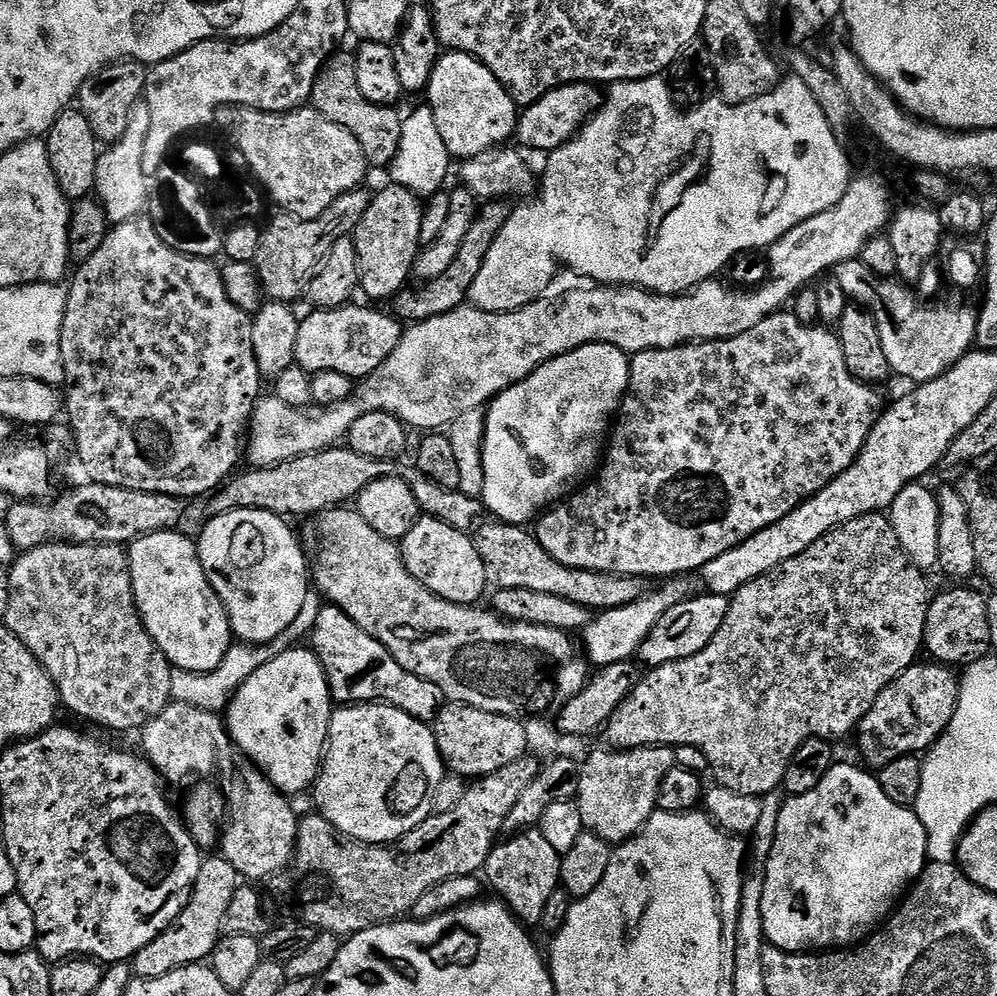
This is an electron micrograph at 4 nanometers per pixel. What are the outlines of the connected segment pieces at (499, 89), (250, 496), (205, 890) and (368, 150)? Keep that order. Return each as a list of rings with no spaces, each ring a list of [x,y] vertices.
[[[445,51],[430,74],[426,93],[427,107],[432,109],[438,134],[446,142],[449,157],[463,162],[484,151],[499,149],[515,137],[518,105],[512,95],[490,74],[480,60],[464,52]]]
[[[347,446],[328,448],[325,452],[315,452],[312,456],[299,456],[269,468],[249,467],[248,472],[241,471],[216,490],[207,501],[207,515],[221,516],[234,510],[266,510],[285,518],[315,518],[331,508],[339,508],[355,501],[360,492],[370,486],[370,482],[397,475],[396,467],[391,460],[366,458],[366,454],[358,454]]]
[[[219,854],[201,863],[196,884],[192,888],[190,902],[178,914],[178,918],[150,946],[146,946],[130,961],[130,972],[141,980],[162,978],[162,974],[170,974],[179,968],[207,961],[222,937],[226,910],[230,908],[230,898],[234,898],[238,887],[238,877],[234,866],[226,862]]]
[[[340,50],[329,56],[322,66],[314,82],[311,107],[315,108],[318,114],[322,114],[322,118],[350,130],[350,134],[358,138],[358,146],[362,146],[362,154],[366,154],[373,169],[387,169],[398,154],[398,142],[402,142],[404,122],[401,113],[396,113],[395,107],[375,104],[370,102],[370,98],[364,97],[358,86],[355,55],[351,51],[344,51]]]

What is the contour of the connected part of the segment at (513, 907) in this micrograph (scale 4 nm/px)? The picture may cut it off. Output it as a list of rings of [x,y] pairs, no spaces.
[[[539,827],[530,828],[527,830],[521,830],[515,834],[509,835],[507,837],[509,840],[501,839],[499,843],[492,847],[490,850],[490,854],[486,858],[486,862],[484,863],[482,869],[483,879],[486,881],[488,879],[488,884],[493,888],[495,895],[498,897],[500,903],[507,906],[509,912],[512,913],[513,916],[516,917],[517,920],[520,921],[521,924],[525,926],[536,926],[539,925],[540,919],[542,918],[542,910],[546,910],[546,902],[550,899],[550,894],[554,894],[561,887],[560,883],[560,857],[561,853],[558,850],[554,850],[554,846],[550,846],[550,842],[546,842],[546,838],[542,838],[542,834],[540,833]]]

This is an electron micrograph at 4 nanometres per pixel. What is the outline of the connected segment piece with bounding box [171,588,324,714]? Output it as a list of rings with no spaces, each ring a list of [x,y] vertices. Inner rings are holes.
[[[310,588],[306,594],[305,601],[302,602],[302,608],[298,612],[294,622],[277,638],[271,640],[268,644],[247,645],[243,642],[235,643],[228,649],[226,658],[212,672],[198,673],[173,669],[171,674],[171,694],[172,700],[179,704],[188,704],[195,709],[206,710],[207,712],[221,713],[227,709],[232,696],[240,688],[246,678],[250,678],[259,666],[264,666],[267,662],[272,662],[274,658],[282,653],[286,653],[292,647],[299,645],[311,633],[314,622],[317,621],[320,609],[324,606],[324,600],[319,591]]]

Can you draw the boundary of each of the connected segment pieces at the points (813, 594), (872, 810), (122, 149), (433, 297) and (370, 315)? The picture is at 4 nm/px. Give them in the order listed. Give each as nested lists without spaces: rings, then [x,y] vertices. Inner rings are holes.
[[[871,512],[868,516],[854,518],[841,528],[836,528],[814,546],[810,546],[802,554],[779,564],[774,571],[767,572],[754,582],[742,586],[736,595],[731,597],[726,614],[726,622],[710,638],[710,642],[701,652],[685,660],[665,659],[665,664],[657,666],[653,672],[645,671],[638,683],[632,688],[627,698],[614,710],[614,714],[606,725],[608,740],[613,749],[654,748],[657,746],[694,746],[706,754],[711,775],[716,775],[715,783],[722,788],[737,792],[739,795],[763,798],[775,792],[783,785],[786,766],[795,752],[808,740],[827,740],[836,742],[839,736],[851,737],[857,731],[860,719],[869,712],[882,690],[901,676],[907,668],[917,663],[924,643],[924,627],[930,603],[930,591],[924,581],[925,573],[916,564],[910,562],[908,555],[898,542],[898,534],[894,534],[894,526],[887,515]]]
[[[833,763],[826,778],[822,778],[822,782],[818,782],[818,786],[814,786],[814,790],[810,790],[810,794],[788,796],[785,799],[782,810],[778,814],[778,830],[774,838],[774,846],[768,855],[768,863],[764,865],[762,926],[764,927],[764,939],[771,947],[780,948],[783,952],[812,954],[817,950],[831,948],[844,950],[849,946],[859,945],[887,921],[897,905],[901,903],[905,893],[920,879],[920,875],[924,873],[925,867],[929,863],[928,835],[915,811],[912,808],[898,806],[898,802],[890,802],[890,798],[886,798],[886,790],[882,790],[879,779],[871,771],[860,768],[855,768],[852,764]]]
[[[141,102],[132,112],[132,121],[130,126],[126,126],[126,134],[122,134],[116,144],[107,145],[98,158],[94,196],[103,206],[109,225],[130,222],[147,209],[150,177],[142,170],[142,150],[146,134],[150,134],[150,110],[147,104]]]
[[[504,200],[487,201],[477,211],[474,222],[470,226],[470,234],[462,242],[462,250],[458,250],[456,261],[446,270],[444,276],[421,283],[419,286],[408,286],[394,297],[395,315],[404,322],[419,322],[441,316],[461,307],[468,300],[470,286],[474,286],[474,278],[478,278],[478,270],[482,270],[482,262],[486,262],[486,254],[490,254],[498,231],[506,224],[511,212],[511,205]],[[416,287],[416,288],[412,288]]]
[[[349,302],[343,308],[309,311],[309,316],[305,315],[298,326],[294,345],[295,367],[309,374],[342,374],[354,382],[374,374],[374,370],[378,370],[378,366],[382,366],[382,362],[386,362],[386,358],[398,350],[398,342],[404,337],[406,328],[395,315],[387,316],[376,309],[379,307],[370,307],[374,308],[359,308],[356,302]]]

